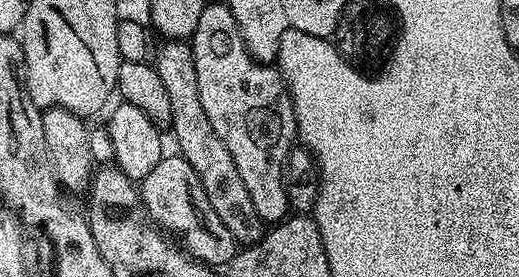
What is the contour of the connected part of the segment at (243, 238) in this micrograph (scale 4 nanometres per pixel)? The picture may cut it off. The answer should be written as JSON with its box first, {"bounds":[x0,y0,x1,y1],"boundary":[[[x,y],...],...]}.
{"bounds":[152,39,264,245],"boundary":[[[168,39],[159,42],[152,55],[152,65],[156,73],[160,73],[160,82],[168,92],[168,102],[172,104],[172,117],[169,130],[174,130],[178,138],[177,154],[181,155],[200,177],[200,185],[204,185],[204,193],[208,193],[208,202],[212,209],[228,225],[228,233],[242,245],[261,241],[264,224],[261,217],[252,209],[252,197],[248,197],[248,189],[244,181],[240,181],[240,173],[236,173],[236,161],[232,161],[232,153],[228,153],[224,141],[216,137],[216,129],[208,121],[204,113],[204,104],[200,101],[200,88],[196,82],[196,61],[194,49],[189,42]]]}

